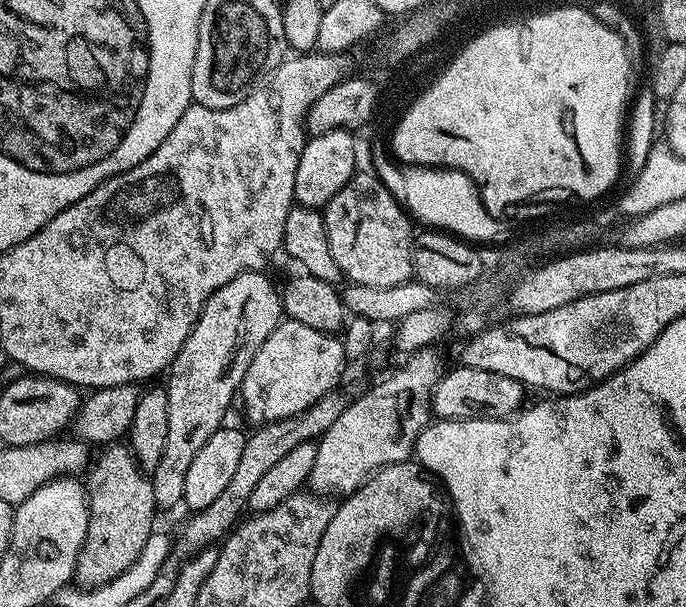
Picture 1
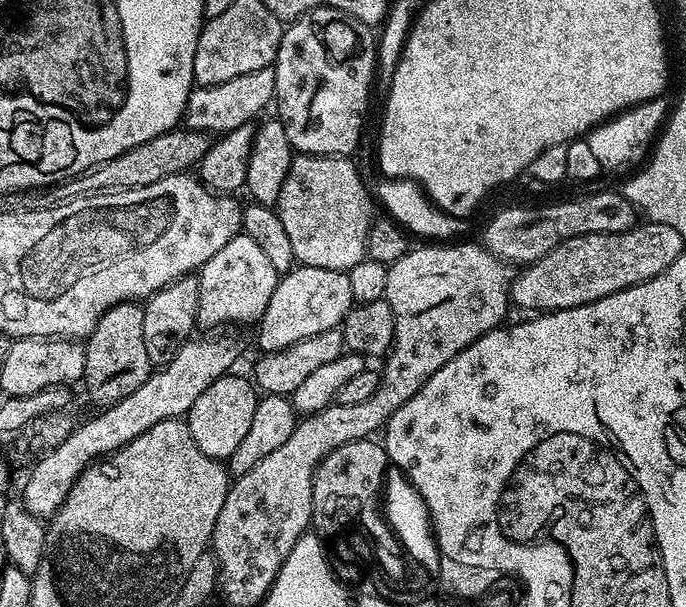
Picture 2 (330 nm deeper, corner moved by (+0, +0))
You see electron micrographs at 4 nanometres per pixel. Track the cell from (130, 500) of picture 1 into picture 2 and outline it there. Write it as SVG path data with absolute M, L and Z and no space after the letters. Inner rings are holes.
M139 303L119 304L102 318L98 318L98 326L86 338L84 353L86 354L86 370L83 387L88 387L88 396L96 406L116 404L126 394L134 394L142 382L146 382L154 371L150 357L146 354L146 342L142 335L142 318L144 309Z

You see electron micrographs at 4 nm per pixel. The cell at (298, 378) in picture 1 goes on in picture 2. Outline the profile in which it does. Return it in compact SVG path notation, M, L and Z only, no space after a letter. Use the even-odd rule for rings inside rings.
M296 266L291 272L285 272L280 277L278 286L274 290L274 295L270 298L270 306L260 315L258 327L260 333L257 334L255 343L261 353L282 350L290 347L304 338L311 338L323 331L331 328L339 329L344 322L344 316L354 306L352 295L350 294L350 278L347 272L338 270L322 270L314 266Z

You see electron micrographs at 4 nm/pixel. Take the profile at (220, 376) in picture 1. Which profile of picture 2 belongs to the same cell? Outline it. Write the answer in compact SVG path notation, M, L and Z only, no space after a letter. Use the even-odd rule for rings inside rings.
M243 234L230 238L210 262L206 262L198 269L200 281L198 282L198 314L196 319L199 327L204 330L216 330L221 326L244 326L259 321L260 315L270 306L270 298L278 286L281 273L274 270L274 265L266 258L266 253L254 243L254 238Z

